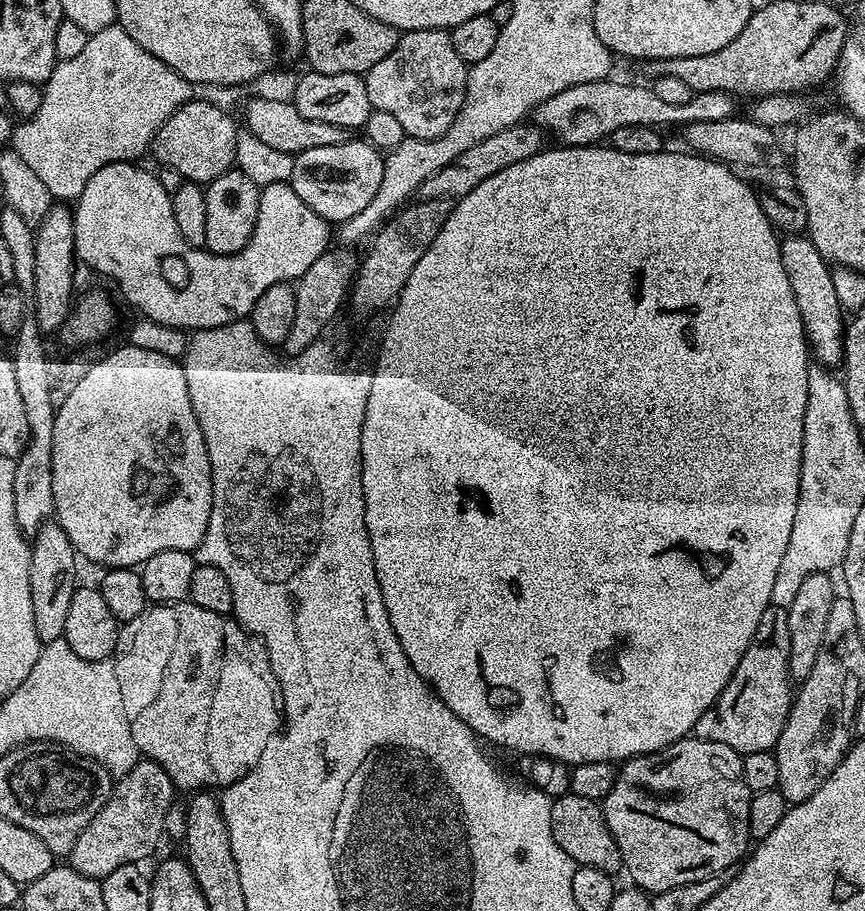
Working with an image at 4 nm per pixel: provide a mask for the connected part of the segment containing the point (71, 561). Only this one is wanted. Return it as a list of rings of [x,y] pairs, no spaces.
[[[55,522],[42,525],[31,539],[30,547],[30,602],[34,602],[34,630],[38,630],[41,645],[45,645],[61,639],[66,630],[70,598],[74,598],[78,587],[78,553],[70,538],[66,538],[66,530]]]

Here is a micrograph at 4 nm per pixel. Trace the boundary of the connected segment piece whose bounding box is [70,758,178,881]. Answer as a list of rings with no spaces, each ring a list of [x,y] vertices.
[[[141,759],[135,766],[122,777],[115,781],[112,789],[112,795],[94,814],[94,818],[80,832],[78,842],[74,842],[70,853],[70,866],[78,874],[89,876],[91,880],[103,881],[104,877],[114,874],[118,866],[127,864],[139,865],[140,860],[144,860],[160,844],[160,839],[164,836],[164,823],[168,820],[168,811],[172,808],[172,795],[177,795],[178,789],[172,783],[170,774],[162,770],[153,760]]]

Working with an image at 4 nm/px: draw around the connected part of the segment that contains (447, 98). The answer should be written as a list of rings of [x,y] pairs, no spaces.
[[[427,28],[405,32],[400,41],[382,58],[382,62],[363,73],[366,94],[370,94],[370,102],[375,110],[386,110],[402,125],[405,137],[413,140],[437,140],[454,126],[454,120],[462,110],[468,89],[468,69],[462,58],[458,58],[458,50],[454,50],[451,31],[442,28]]]

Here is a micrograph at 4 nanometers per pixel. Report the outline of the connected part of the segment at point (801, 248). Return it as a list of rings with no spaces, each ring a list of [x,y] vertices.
[[[792,234],[780,240],[780,253],[782,254],[782,266],[786,266],[786,278],[790,278],[790,290],[794,290],[800,317],[804,323],[804,335],[807,336],[810,352],[821,365],[839,365],[844,359],[844,334],[846,331],[846,312],[841,308],[834,283],[831,278],[833,269],[827,260],[818,254],[814,242],[804,234]]]

